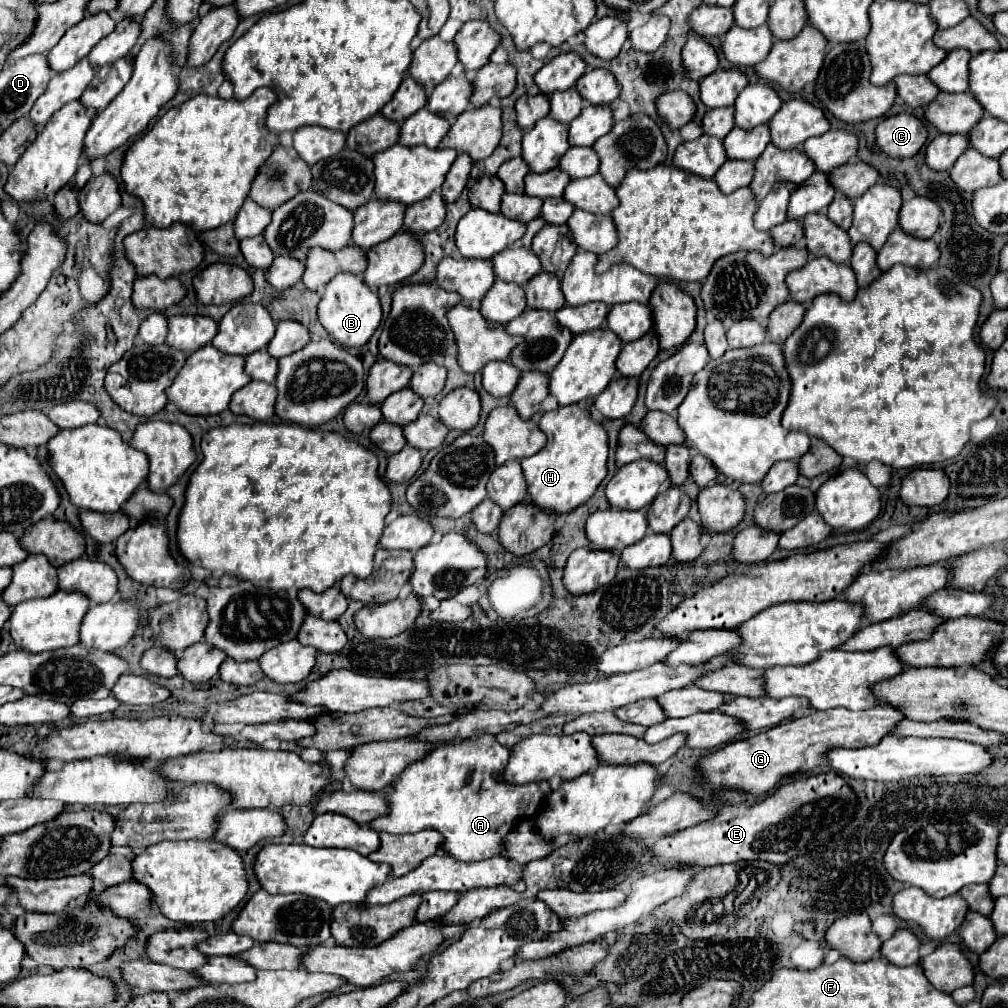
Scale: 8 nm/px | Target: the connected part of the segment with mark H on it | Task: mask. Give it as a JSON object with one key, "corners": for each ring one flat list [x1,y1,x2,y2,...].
{"corners":[[577,405,557,407,553,411,541,413,539,427,547,435,547,445,533,457,521,461,529,485,529,497,541,509,553,509,555,513,565,515,577,509,579,505,587,503,587,499,593,497,599,483,607,477,609,437,603,425,593,421,591,413]]}

